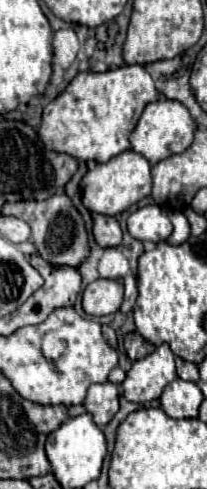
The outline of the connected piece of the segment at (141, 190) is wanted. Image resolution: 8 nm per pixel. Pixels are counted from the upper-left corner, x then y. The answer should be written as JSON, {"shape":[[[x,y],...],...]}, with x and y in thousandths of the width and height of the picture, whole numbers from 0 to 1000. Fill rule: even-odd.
{"shape":[[[604,309],[585,317],[556,317],[517,333],[459,337],[401,362],[391,391],[401,391],[401,415],[430,431],[488,440],[565,440],[729,395],[729,337],[691,317],[652,309]]]}

